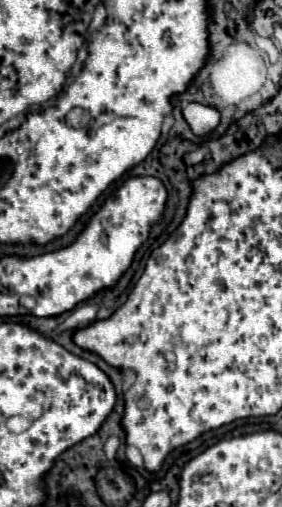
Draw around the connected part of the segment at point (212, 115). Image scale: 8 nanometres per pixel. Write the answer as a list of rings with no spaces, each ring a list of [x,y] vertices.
[[[189,102],[183,108],[183,118],[187,120],[187,124],[191,126],[191,130],[197,136],[209,134],[219,124],[219,112],[215,108],[203,106],[203,104],[195,104],[195,102]]]

